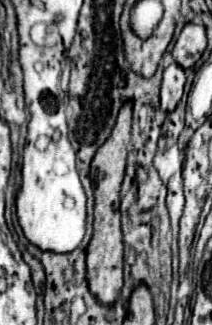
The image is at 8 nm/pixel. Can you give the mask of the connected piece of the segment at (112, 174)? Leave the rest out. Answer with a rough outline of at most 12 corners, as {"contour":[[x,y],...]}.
{"contour":[[132,103],[92,161],[86,281],[102,305],[122,289],[120,185]]}

